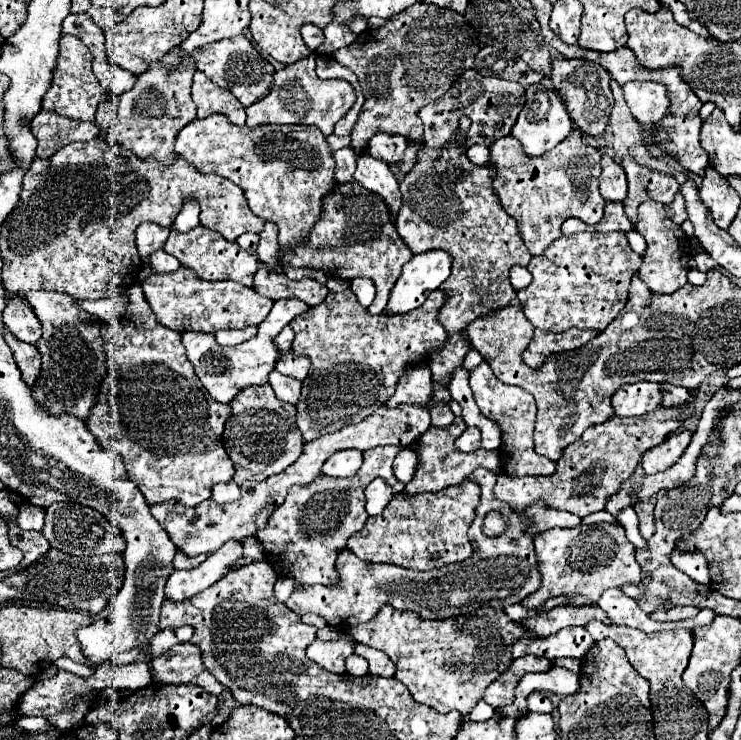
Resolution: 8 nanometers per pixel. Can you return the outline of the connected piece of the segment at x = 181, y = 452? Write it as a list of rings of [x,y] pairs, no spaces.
[[[130,286],[130,304],[122,318],[122,332],[114,340],[106,340],[108,374],[102,382],[96,406],[86,420],[88,430],[94,434],[104,450],[122,456],[130,480],[142,490],[148,504],[162,500],[178,500],[184,506],[196,506],[212,496],[212,486],[218,482],[230,482],[234,466],[222,446],[222,434],[226,420],[230,418],[230,404],[220,404],[210,398],[202,382],[192,370],[180,342],[180,332],[162,326],[150,310],[142,288]]]

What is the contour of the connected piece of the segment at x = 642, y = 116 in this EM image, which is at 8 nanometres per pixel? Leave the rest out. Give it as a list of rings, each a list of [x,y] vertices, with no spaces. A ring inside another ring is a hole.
[[[630,82],[622,86],[630,112],[644,128],[652,128],[670,114],[670,100],[666,88],[656,82]]]

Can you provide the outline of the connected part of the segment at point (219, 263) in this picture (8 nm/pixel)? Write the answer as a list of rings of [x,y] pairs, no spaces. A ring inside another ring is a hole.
[[[196,226],[186,234],[178,234],[174,228],[170,230],[170,238],[164,246],[166,252],[176,256],[184,268],[194,270],[196,278],[202,280],[232,280],[238,284],[244,284],[248,288],[254,286],[254,272],[258,270],[258,258],[256,254],[244,252],[238,248],[236,242],[228,242],[222,238],[222,234],[208,230],[206,226]]]

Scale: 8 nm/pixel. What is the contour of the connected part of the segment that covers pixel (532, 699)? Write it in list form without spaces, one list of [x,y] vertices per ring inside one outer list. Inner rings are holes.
[[[532,692],[526,700],[528,700],[528,710],[530,712],[552,712],[552,702],[542,692]]]

